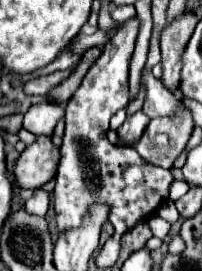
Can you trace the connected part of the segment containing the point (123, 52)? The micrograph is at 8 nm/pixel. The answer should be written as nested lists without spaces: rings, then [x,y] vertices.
[[[138,16],[126,20],[112,40],[104,46],[102,56],[96,60],[96,64],[88,70],[84,76],[80,88],[74,92],[74,96],[66,104],[66,132],[62,138],[62,158],[56,172],[56,188],[54,188],[54,210],[56,210],[56,226],[58,230],[70,230],[72,226],[80,226],[80,218],[84,216],[84,210],[92,202],[108,202],[112,206],[108,220],[114,226],[114,232],[128,230],[128,226],[134,226],[140,218],[150,218],[156,214],[156,208],[168,200],[170,184],[172,184],[172,172],[152,166],[140,158],[140,154],[134,148],[118,148],[106,140],[106,130],[110,128],[110,118],[116,114],[116,110],[128,106],[128,64],[130,56],[134,52],[134,42],[140,30]]]

